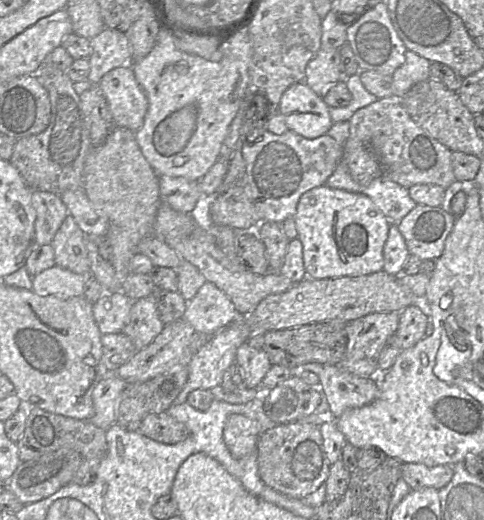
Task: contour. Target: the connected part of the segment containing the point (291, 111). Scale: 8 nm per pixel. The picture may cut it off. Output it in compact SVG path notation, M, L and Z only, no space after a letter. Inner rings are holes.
M305 82L294 83L284 91L278 105L278 113L284 118L288 130L308 139L326 134L333 125L328 105Z

